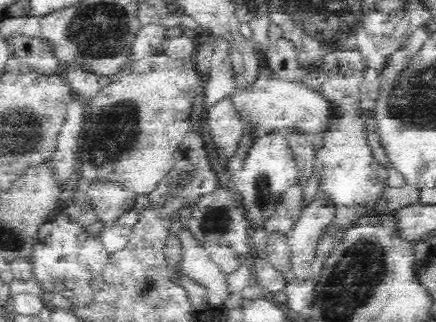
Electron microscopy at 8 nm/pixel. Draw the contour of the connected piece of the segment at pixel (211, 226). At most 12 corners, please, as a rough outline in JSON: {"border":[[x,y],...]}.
{"border":[[233,193],[191,206],[188,231],[223,273],[250,262],[251,234]]}

